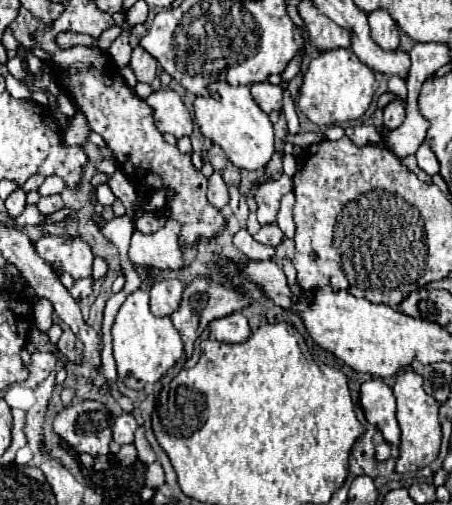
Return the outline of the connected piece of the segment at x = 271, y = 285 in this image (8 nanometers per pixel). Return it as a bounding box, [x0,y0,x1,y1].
[245,261,297,309]

